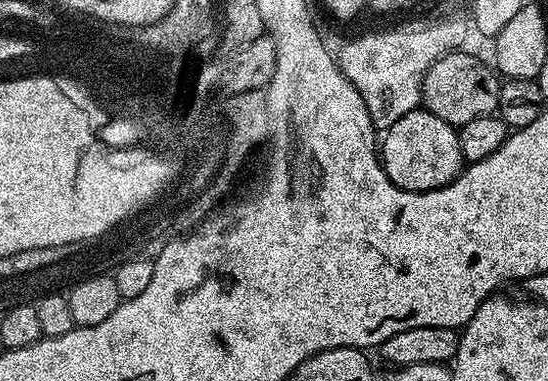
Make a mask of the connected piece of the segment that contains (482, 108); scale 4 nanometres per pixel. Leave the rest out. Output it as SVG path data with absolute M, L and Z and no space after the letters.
M466 50L448 53L433 62L432 68L425 74L422 94L422 107L437 114L452 126L473 122L473 118L492 115L499 107L500 77L490 63L482 64Z

